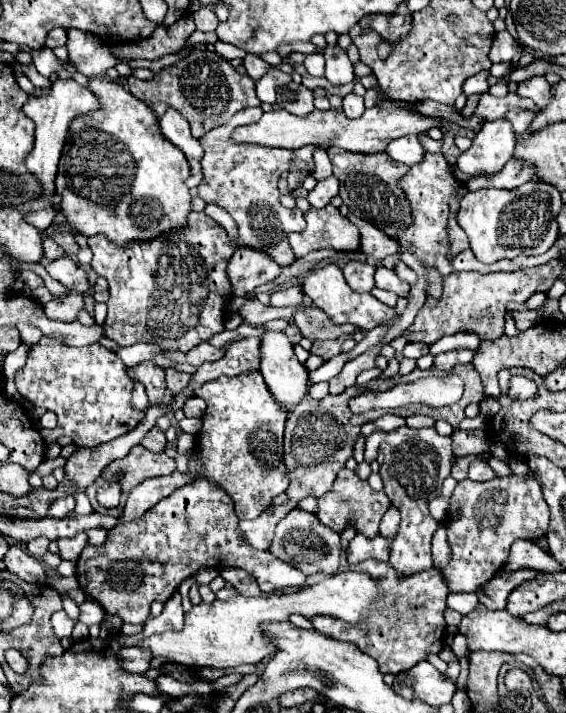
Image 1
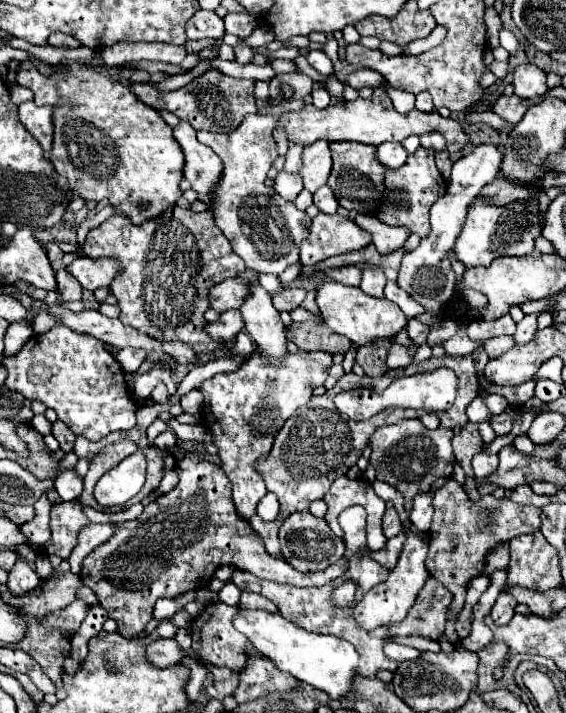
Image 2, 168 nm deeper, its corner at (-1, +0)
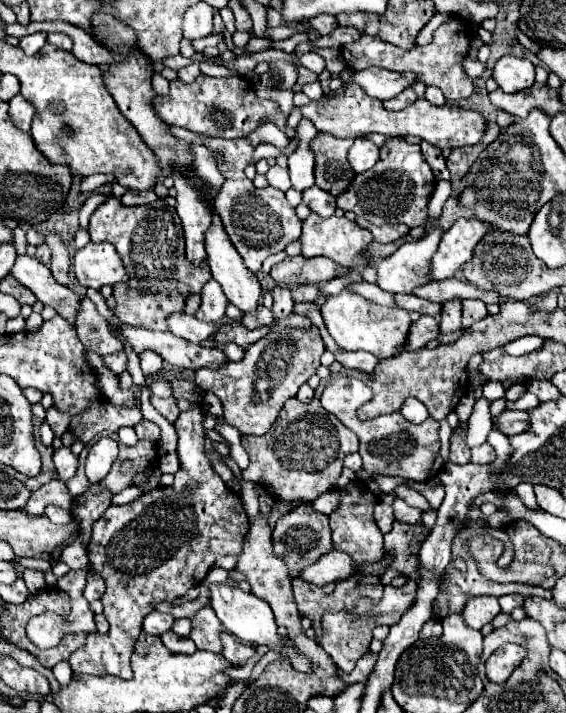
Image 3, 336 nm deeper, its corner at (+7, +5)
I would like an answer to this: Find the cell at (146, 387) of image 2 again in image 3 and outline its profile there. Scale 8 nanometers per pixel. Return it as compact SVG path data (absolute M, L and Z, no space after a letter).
M146 350L146 352L138 354L138 356L140 356L142 372L144 372L146 376L154 376L154 374L158 374L158 370L162 368L162 356L158 356L158 354L152 352L152 350Z

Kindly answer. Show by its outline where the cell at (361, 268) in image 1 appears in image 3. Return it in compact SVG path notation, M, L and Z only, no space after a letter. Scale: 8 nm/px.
M294 256L294 258L284 258L276 266L272 266L270 276L274 278L276 284L318 284L318 282L328 282L336 278L336 264L326 258L304 258L304 256Z

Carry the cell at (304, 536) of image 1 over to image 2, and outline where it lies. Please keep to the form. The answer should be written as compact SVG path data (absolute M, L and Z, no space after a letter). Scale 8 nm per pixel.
M298 511L292 513L280 527L280 547L282 557L288 565L292 565L298 571L324 571L332 563L340 561L344 555L344 543L340 537L336 537L324 519L316 519L310 511Z

